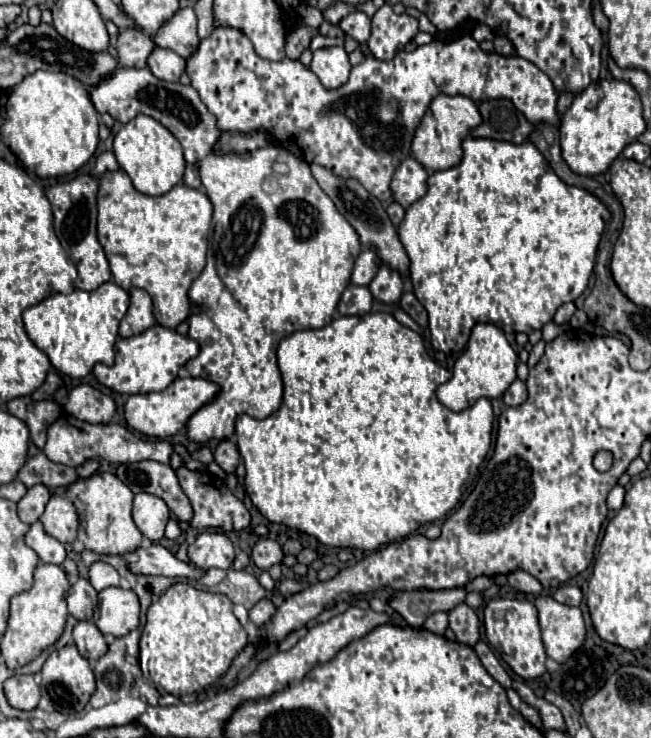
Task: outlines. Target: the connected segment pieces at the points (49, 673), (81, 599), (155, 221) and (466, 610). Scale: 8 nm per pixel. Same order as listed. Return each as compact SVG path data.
M68 644L68 646L60 648L60 650L54 650L48 656L48 660L44 662L40 676L42 676L42 684L40 684L42 686L42 696L52 702L54 710L58 710L58 712L62 712L66 716L82 712L86 702L90 700L90 696L96 690L94 672L92 672L88 660L84 656L80 656L80 652L78 652L78 648L74 644Z
M78 578L78 582L74 582L68 592L68 612L76 620L92 620L96 606L98 606L98 592L92 588L88 580Z
M106 172L98 190L98 240L110 262L118 286L142 288L154 302L154 316L160 326L176 328L190 314L200 312L188 298L190 284L206 264L208 232L212 222L210 198L194 188L176 184L162 196L138 192L128 174Z
M460 604L454 610L450 610L448 616L450 616L450 628L456 634L458 642L474 646L480 640L480 622L470 606Z

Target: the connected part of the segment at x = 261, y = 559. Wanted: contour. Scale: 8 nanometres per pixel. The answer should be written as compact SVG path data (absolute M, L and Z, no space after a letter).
M260 538L252 548L252 560L262 570L268 570L274 564L280 564L282 558L284 558L284 552L280 544L270 538Z

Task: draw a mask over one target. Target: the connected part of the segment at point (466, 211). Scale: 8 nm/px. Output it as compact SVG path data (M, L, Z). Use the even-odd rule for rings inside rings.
M468 136L464 140L462 148L464 148L462 162L458 166L454 166L454 168L448 168L448 170L442 170L442 172L434 172L428 178L428 192L426 192L426 196L420 198L418 202L414 202L406 210L406 216L404 216L402 224L398 226L400 242L404 244L404 248L408 252L408 258L410 258L410 278L412 278L414 294L424 304L424 308L428 310L430 342L432 342L432 346L436 350L442 350L446 354L462 352L466 342L468 342L468 338L470 338L470 330L478 322L490 322L490 324L498 326L500 330L514 332L514 334L518 334L518 332L530 334L532 330L540 330L546 322L550 322L554 318L558 306L576 300L586 290L586 286L590 282L590 274L594 270L596 250L598 250L604 226L610 220L610 212L606 210L606 206L596 196L586 192L584 188L564 184L554 174L554 170L550 168L548 160L538 152L538 148L532 142L512 144L512 142L492 140L492 138Z

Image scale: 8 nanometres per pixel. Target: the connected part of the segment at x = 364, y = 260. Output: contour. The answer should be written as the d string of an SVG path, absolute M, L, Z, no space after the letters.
M372 250L360 252L352 270L352 282L358 286L368 286L380 266L382 266L382 260Z

